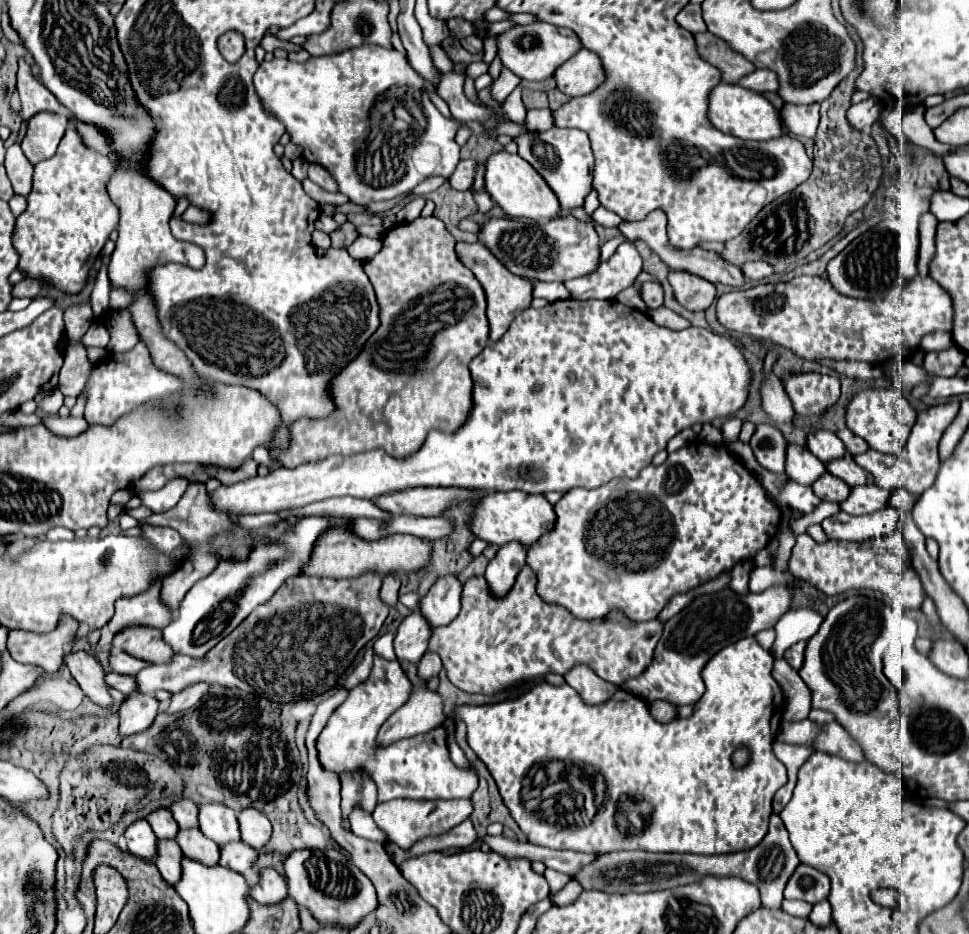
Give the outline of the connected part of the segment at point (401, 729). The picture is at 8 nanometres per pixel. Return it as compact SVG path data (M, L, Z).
M402 665L410 681L414 683L414 693L404 707L392 713L386 723L380 727L376 745L384 747L386 743L394 743L404 737L414 737L436 729L444 721L442 699L438 693L428 691L426 683L416 677L416 665Z

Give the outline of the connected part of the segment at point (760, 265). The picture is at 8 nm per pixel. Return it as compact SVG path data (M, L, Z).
M746 261L740 269L742 269L744 277L752 279L752 281L760 281L760 279L764 279L764 277L774 273L772 265L766 263L766 261Z

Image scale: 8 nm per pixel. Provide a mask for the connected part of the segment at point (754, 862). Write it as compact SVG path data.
M774 741L774 755L786 765L788 769L788 783L778 789L772 801L772 815L770 815L770 829L768 835L762 839L760 845L748 851L738 853L726 853L726 855L692 855L692 853L648 853L648 851L618 851L610 855L602 855L598 861L586 865L580 873L574 877L580 879L584 889L600 889L606 893L646 893L656 889L670 889L676 885L686 885L692 881L698 881L702 875L734 875L742 877L754 885L758 885L761 897L761 906L764 909L782 909L784 901L783 891L790 875L800 865L798 855L794 847L790 845L788 831L780 819L780 811L790 801L794 785L796 785L796 773L800 765L812 755L812 749L788 745L782 741Z

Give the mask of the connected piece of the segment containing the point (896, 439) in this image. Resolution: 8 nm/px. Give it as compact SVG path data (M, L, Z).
M866 389L860 391L848 405L846 425L852 433L866 439L868 445L882 453L900 453L906 445L910 429L916 421L916 411L910 407L908 399L900 389Z

